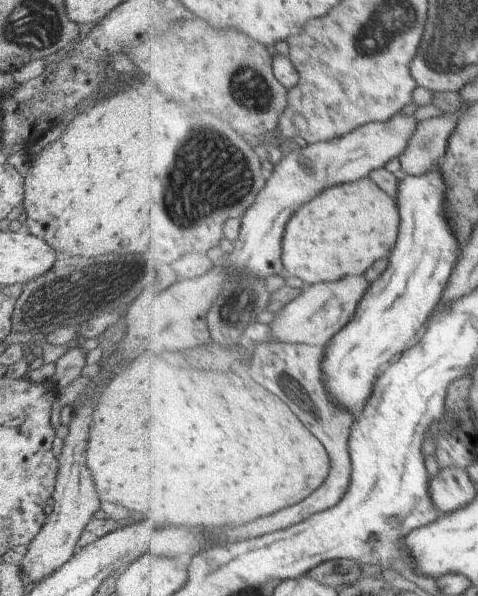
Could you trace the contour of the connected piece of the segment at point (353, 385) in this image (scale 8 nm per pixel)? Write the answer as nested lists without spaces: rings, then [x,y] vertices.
[[[438,169],[430,170],[430,172],[418,176],[400,175],[400,180],[400,190],[398,190],[398,198],[396,200],[398,209],[401,212],[401,228],[398,234],[397,246],[391,251],[388,257],[389,265],[380,277],[372,283],[372,286],[370,286],[366,295],[362,298],[358,309],[355,311],[354,317],[348,322],[348,325],[344,326],[337,334],[334,334],[334,338],[324,346],[324,348],[326,348],[326,356],[324,356],[324,360],[320,362],[320,364],[322,364],[322,376],[324,376],[324,380],[321,381],[321,386],[326,386],[326,394],[334,394],[334,398],[336,398],[340,404],[344,404],[346,408],[350,408],[350,410],[354,410],[354,408],[358,408],[358,406],[360,406],[360,408],[366,406],[366,402],[368,402],[368,398],[370,398],[370,394],[372,394],[372,386],[374,386],[374,382],[376,382],[376,378],[378,378],[380,366],[386,364],[386,362],[390,362],[396,354],[404,352],[404,350],[408,348],[408,344],[418,336],[418,332],[423,332],[425,325],[428,323],[428,318],[430,318],[430,314],[433,314],[434,310],[442,304],[445,290],[449,285],[451,275],[457,266],[461,254],[460,242],[458,242],[457,234],[454,234],[453,227],[450,226],[450,218],[448,218],[448,214],[446,214],[446,190],[448,190],[448,188],[446,188],[445,175],[442,174],[442,171]]]

